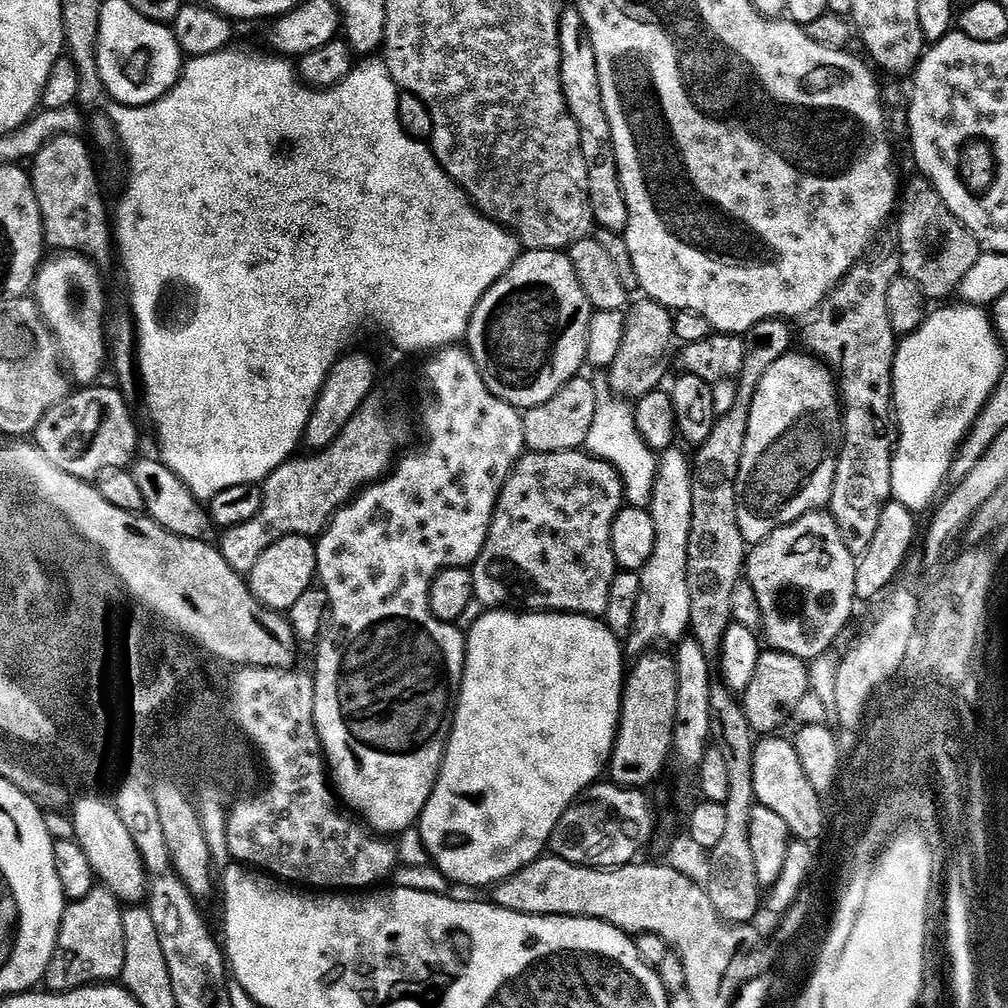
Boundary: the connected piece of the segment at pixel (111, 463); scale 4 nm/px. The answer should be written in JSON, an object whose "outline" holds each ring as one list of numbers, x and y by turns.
{"outline":[[80,386,69,391,58,406,50,406,50,410,42,414,34,433,36,447,58,466,58,470,66,470,66,474,89,482,106,470,128,468,137,455,136,443,140,440,136,420,124,401,125,393,116,386,100,387]]}

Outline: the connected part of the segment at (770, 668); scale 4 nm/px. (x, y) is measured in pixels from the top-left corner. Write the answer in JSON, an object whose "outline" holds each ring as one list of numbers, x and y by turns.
{"outline":[[773,650,761,651,754,676,742,693,742,705,749,726,756,734,776,734,780,727,789,723,795,706,809,689,809,665,790,653]]}

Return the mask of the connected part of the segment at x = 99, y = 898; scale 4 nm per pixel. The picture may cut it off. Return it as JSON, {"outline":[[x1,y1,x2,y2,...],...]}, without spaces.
{"outline":[[103,886,92,888,86,898,71,901,65,907,56,949,43,978,47,991,69,992,86,988,90,984,116,982,121,979,123,964,126,962,124,911,121,900]]}

